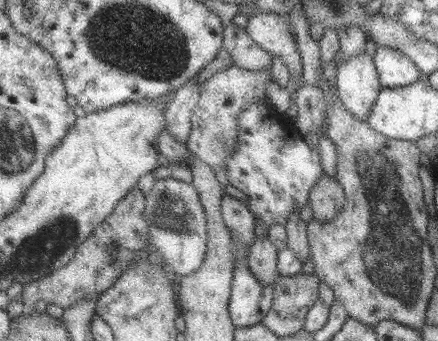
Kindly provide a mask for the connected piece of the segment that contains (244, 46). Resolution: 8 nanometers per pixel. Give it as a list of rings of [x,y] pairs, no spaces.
[[[230,23],[225,27],[225,49],[234,63],[241,68],[262,70],[272,67],[271,53],[260,47],[247,33],[247,29]]]

